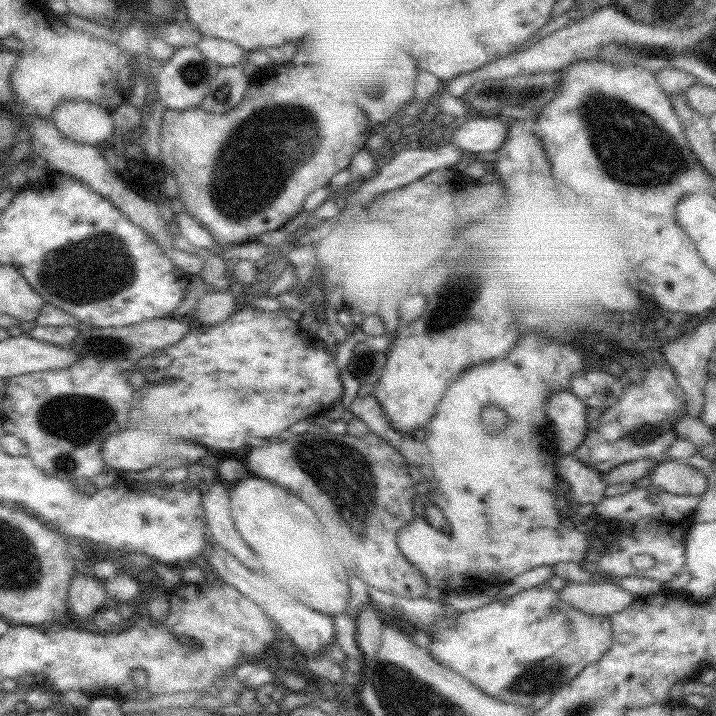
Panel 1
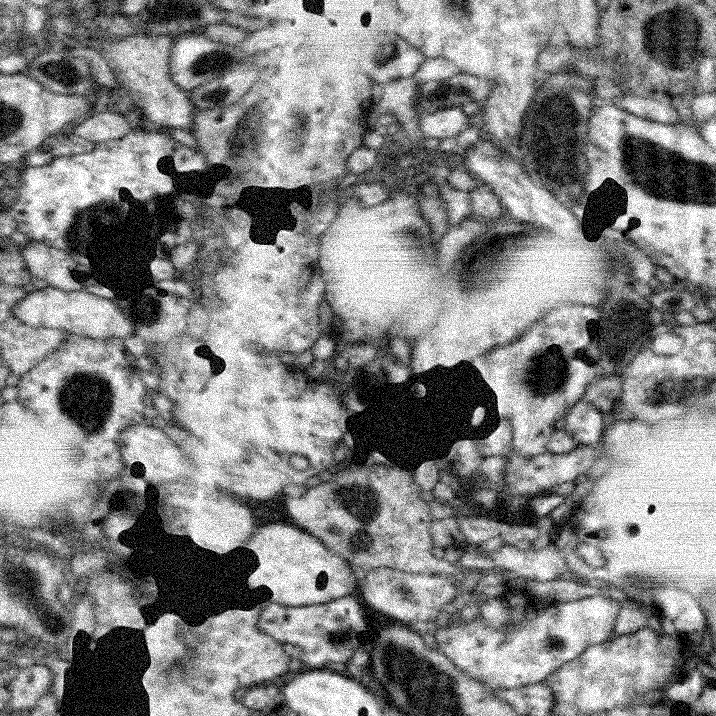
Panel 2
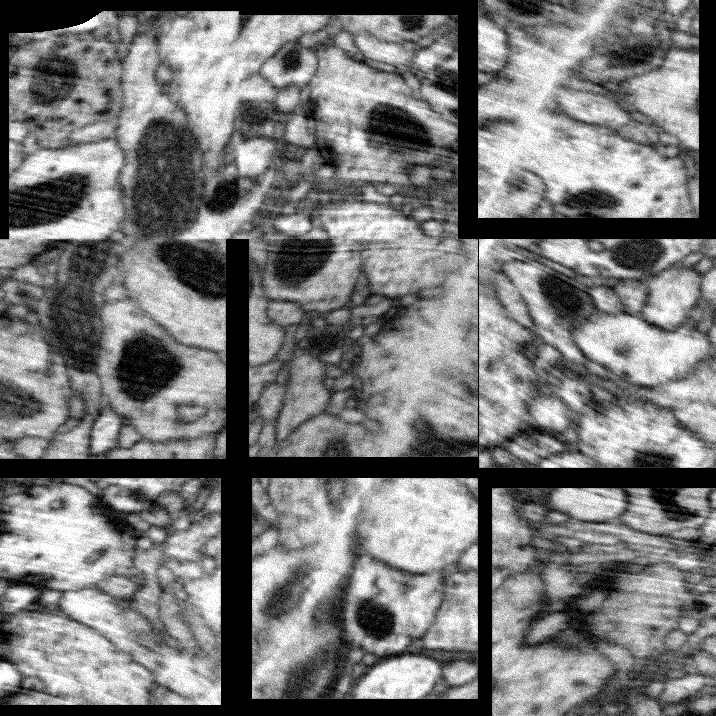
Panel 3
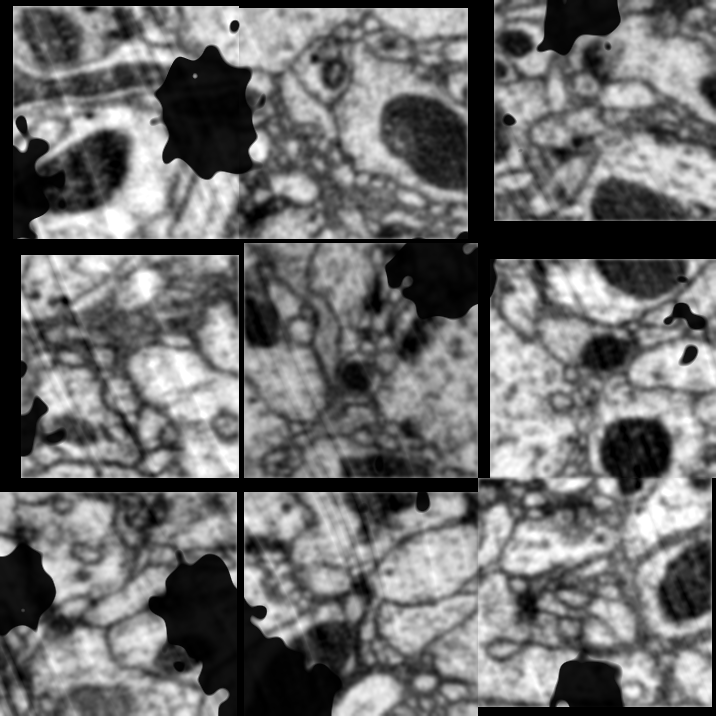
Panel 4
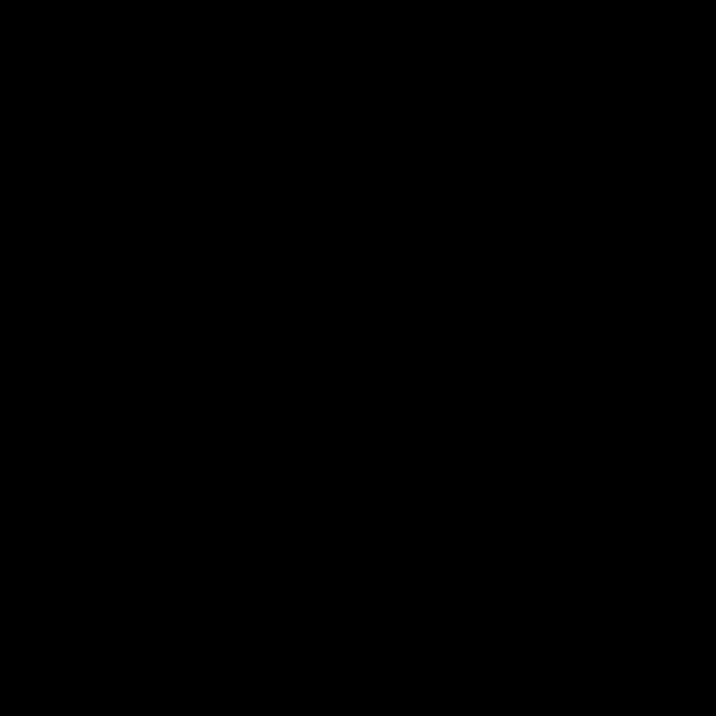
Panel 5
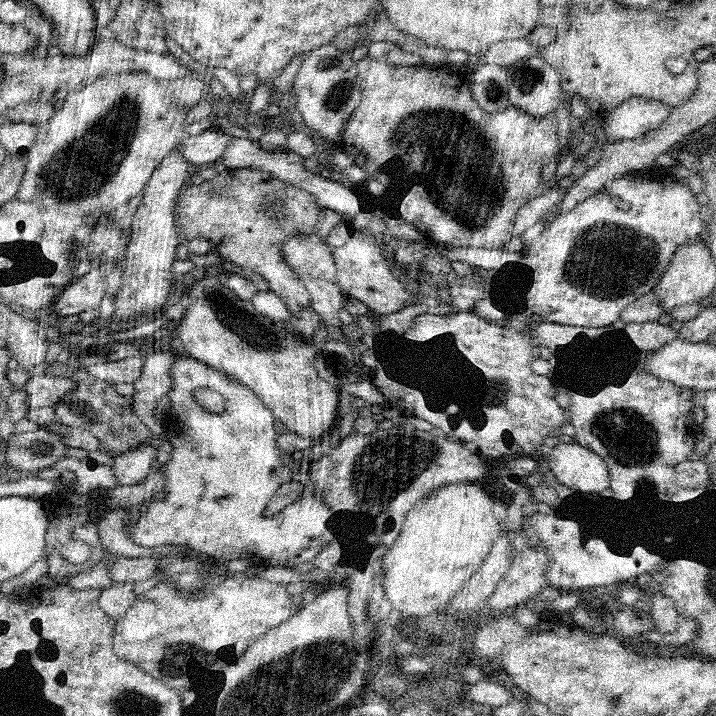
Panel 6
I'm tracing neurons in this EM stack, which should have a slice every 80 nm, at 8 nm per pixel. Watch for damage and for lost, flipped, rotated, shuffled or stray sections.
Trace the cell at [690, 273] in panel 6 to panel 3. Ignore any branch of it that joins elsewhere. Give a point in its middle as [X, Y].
[671, 296]

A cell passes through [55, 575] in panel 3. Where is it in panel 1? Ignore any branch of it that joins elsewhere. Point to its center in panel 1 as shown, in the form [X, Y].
[650, 529]

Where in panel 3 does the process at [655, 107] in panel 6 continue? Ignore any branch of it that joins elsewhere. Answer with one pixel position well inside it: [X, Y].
[593, 109]

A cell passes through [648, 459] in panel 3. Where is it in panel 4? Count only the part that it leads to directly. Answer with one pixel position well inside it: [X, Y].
[645, 447]

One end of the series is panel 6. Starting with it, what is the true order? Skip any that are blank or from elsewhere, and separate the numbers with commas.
6, 1, 4, 2, 3

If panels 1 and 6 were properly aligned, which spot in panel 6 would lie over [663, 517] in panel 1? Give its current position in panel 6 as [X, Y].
[62, 493]

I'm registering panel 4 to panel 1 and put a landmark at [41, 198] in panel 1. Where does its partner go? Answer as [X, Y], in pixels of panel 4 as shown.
[674, 152]

